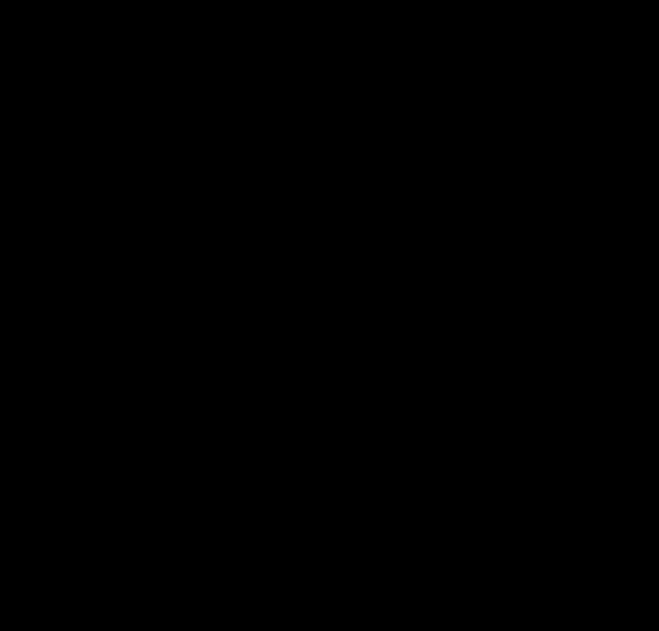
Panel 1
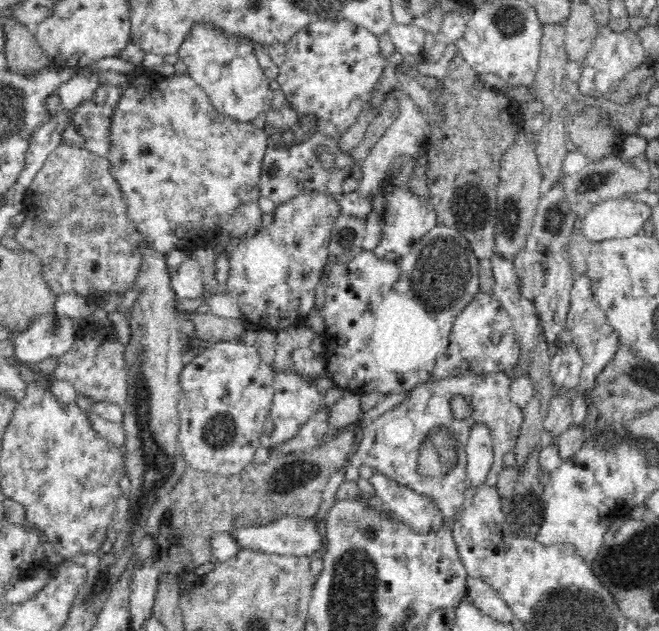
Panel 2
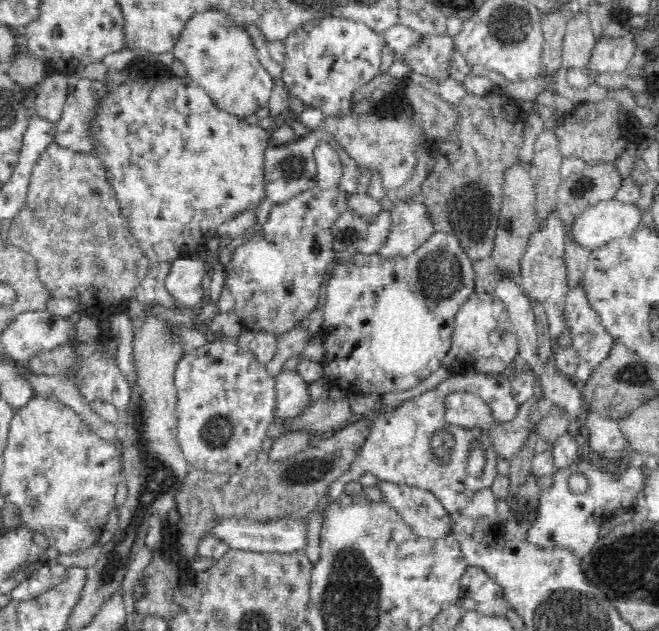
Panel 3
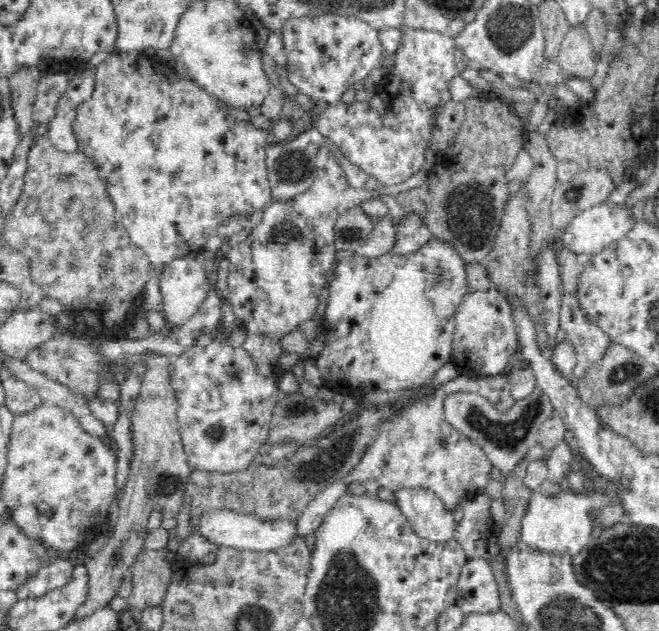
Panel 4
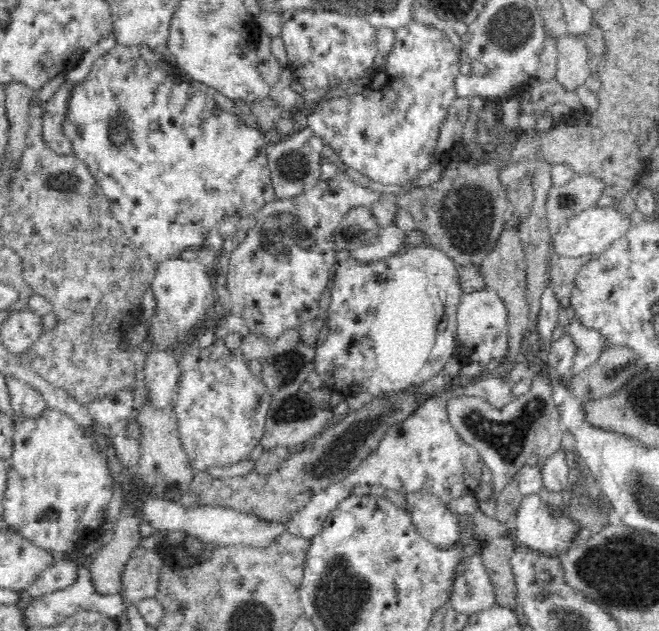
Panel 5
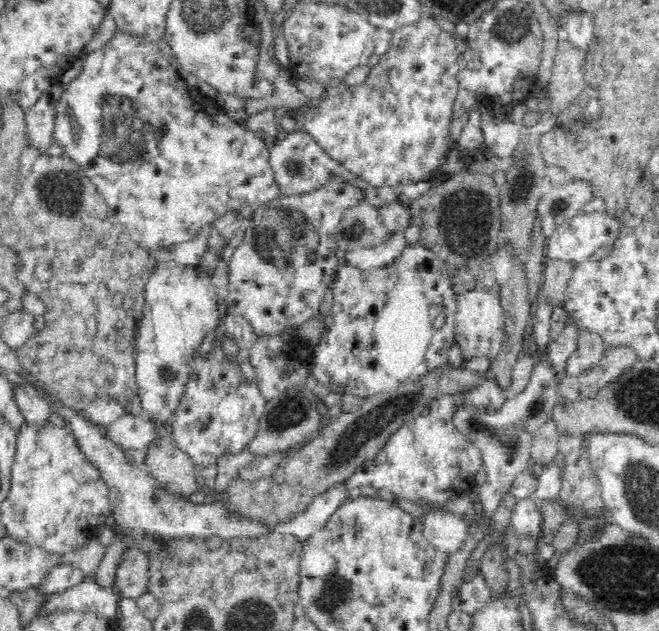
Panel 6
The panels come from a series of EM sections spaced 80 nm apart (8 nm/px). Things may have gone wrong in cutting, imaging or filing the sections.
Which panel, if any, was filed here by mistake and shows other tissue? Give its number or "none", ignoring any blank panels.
none

